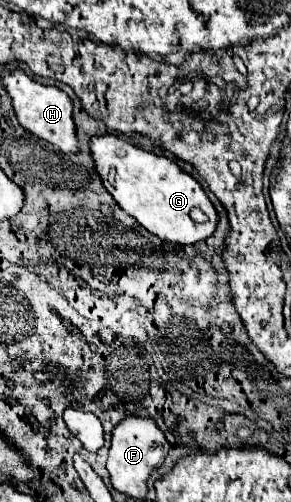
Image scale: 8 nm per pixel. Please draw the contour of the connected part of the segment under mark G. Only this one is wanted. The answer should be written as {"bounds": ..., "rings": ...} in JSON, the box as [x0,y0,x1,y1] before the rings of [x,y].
{"bounds":[91,134,219,246],"rings":[[[111,134],[91,138],[91,154],[99,176],[115,202],[161,240],[185,246],[207,240],[217,230],[219,214],[215,206],[203,192],[201,184],[181,170],[175,160],[135,148]]]}

